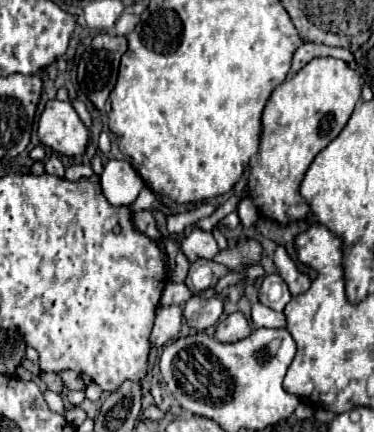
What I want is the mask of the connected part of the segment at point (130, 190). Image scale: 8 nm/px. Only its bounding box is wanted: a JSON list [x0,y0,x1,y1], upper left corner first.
[100,159,144,205]

